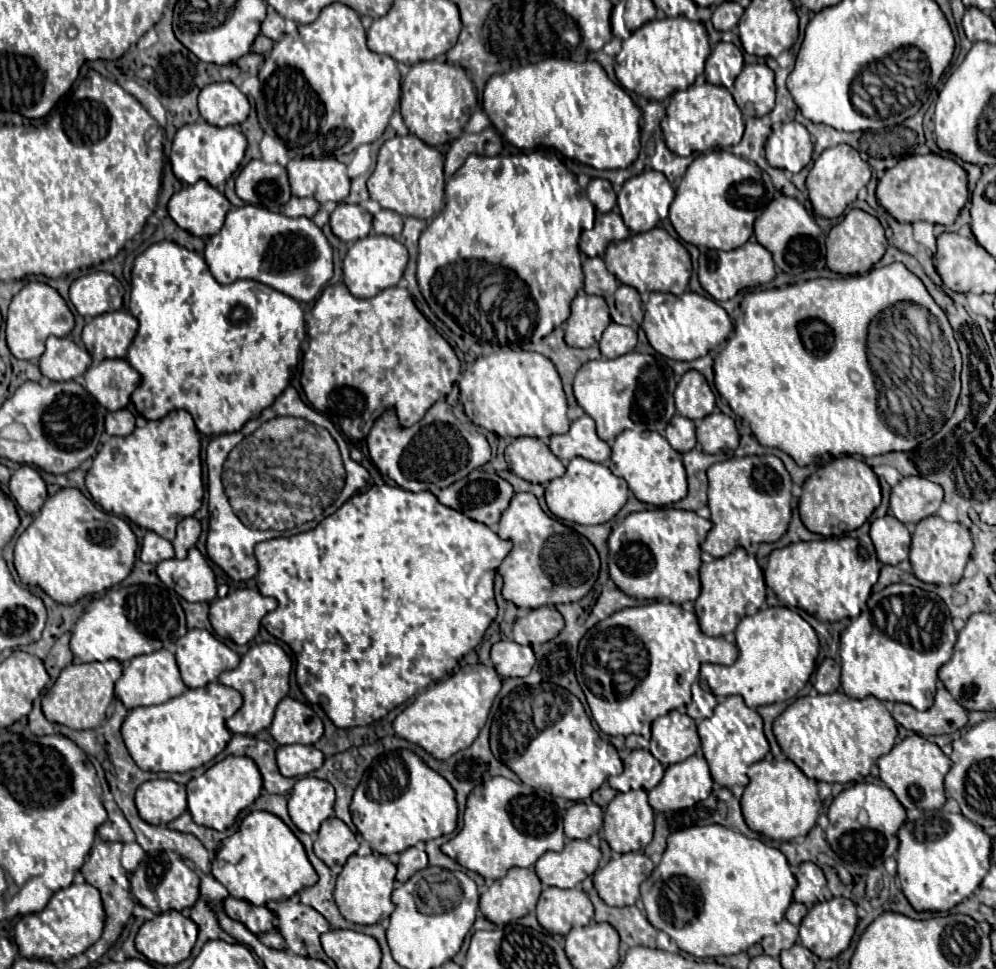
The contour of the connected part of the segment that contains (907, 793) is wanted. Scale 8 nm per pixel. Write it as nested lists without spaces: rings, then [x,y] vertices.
[[[898,726],[897,742],[884,756],[877,760],[879,778],[896,794],[900,804],[906,810],[918,808],[918,810],[940,810],[946,802],[944,794],[944,776],[950,768],[950,758],[926,738],[912,733],[902,726]]]

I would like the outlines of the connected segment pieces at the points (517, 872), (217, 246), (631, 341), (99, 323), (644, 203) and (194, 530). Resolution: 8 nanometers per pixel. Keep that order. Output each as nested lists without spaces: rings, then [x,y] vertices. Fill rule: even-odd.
[[[510,868],[502,880],[492,882],[492,886],[488,886],[488,890],[480,896],[480,912],[496,926],[504,926],[532,912],[536,908],[540,892],[542,892],[542,886],[534,868]]]
[[[242,206],[242,208],[230,210],[226,214],[226,222],[224,222],[222,230],[206,242],[204,260],[208,262],[212,276],[220,284],[232,284],[236,280],[250,278],[250,280],[262,282],[278,292],[284,292],[284,294],[296,298],[298,302],[316,300],[322,286],[332,278],[332,248],[330,248],[326,236],[322,234],[322,230],[308,218],[288,218],[284,214],[274,214],[260,206]],[[304,274],[312,276],[310,288],[306,288],[302,284]]]
[[[610,322],[600,338],[600,352],[604,358],[618,358],[632,352],[636,346],[636,332],[630,326]]]
[[[130,312],[100,314],[82,330],[82,342],[96,362],[108,358],[126,358],[126,352],[138,332],[138,322]]]
[[[645,168],[642,174],[632,176],[630,180],[624,182],[624,186],[618,194],[618,210],[624,224],[632,232],[648,232],[668,216],[668,208],[670,208],[672,200],[674,200],[674,188],[664,178],[664,174]]]
[[[184,518],[180,524],[178,524],[178,530],[176,530],[176,538],[172,540],[172,546],[174,546],[174,552],[176,552],[176,558],[182,560],[186,558],[188,550],[196,544],[200,534],[202,532],[201,523],[196,518]]]

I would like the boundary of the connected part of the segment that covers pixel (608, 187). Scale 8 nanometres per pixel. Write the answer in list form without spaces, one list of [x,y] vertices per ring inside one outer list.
[[[600,178],[590,180],[586,192],[588,192],[588,198],[590,198],[590,202],[594,204],[596,210],[600,210],[600,212],[614,210],[616,192],[612,190],[612,184],[608,180],[600,180]]]

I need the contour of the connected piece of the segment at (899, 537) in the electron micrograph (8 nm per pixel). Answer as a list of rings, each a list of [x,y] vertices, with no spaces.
[[[886,514],[884,518],[872,520],[872,524],[870,524],[870,538],[874,542],[878,560],[882,564],[896,566],[902,560],[908,560],[910,532],[892,514]]]

